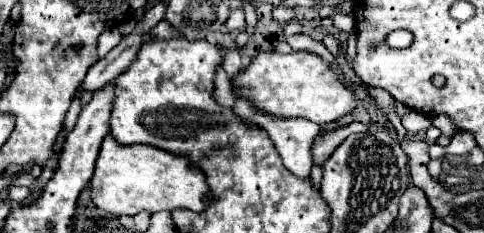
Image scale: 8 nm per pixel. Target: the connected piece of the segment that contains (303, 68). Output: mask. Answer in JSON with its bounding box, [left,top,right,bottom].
[233,52,357,124]

